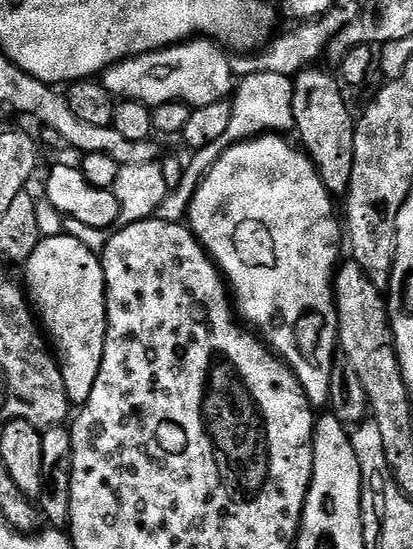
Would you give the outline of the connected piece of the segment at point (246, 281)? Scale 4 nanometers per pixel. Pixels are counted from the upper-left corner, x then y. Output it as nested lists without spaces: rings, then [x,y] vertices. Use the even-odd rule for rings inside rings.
[[[279,133],[261,134],[252,139],[246,139],[241,143],[235,143],[227,151],[221,153],[211,168],[208,169],[199,188],[196,189],[191,206],[187,211],[186,218],[199,244],[202,245],[211,262],[219,268],[230,294],[233,296],[233,307],[238,318],[252,332],[258,334],[259,338],[287,364],[287,368],[294,373],[297,381],[307,394],[312,408],[323,409],[327,407],[329,397],[329,373],[331,372],[331,362],[337,354],[337,332],[335,329],[335,296],[333,294],[333,284],[335,272],[341,262],[339,256],[339,243],[341,247],[341,219],[335,216],[335,203],[330,191],[325,189],[317,169],[311,164],[311,159],[294,142],[286,143],[284,136]]]

